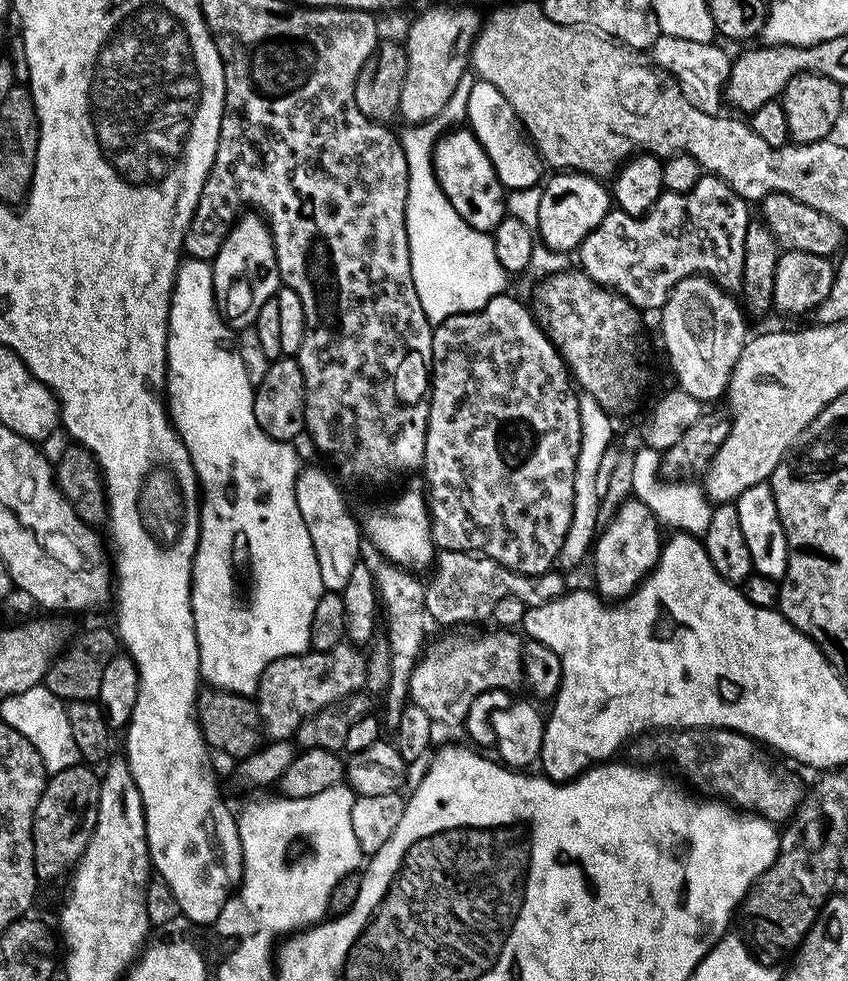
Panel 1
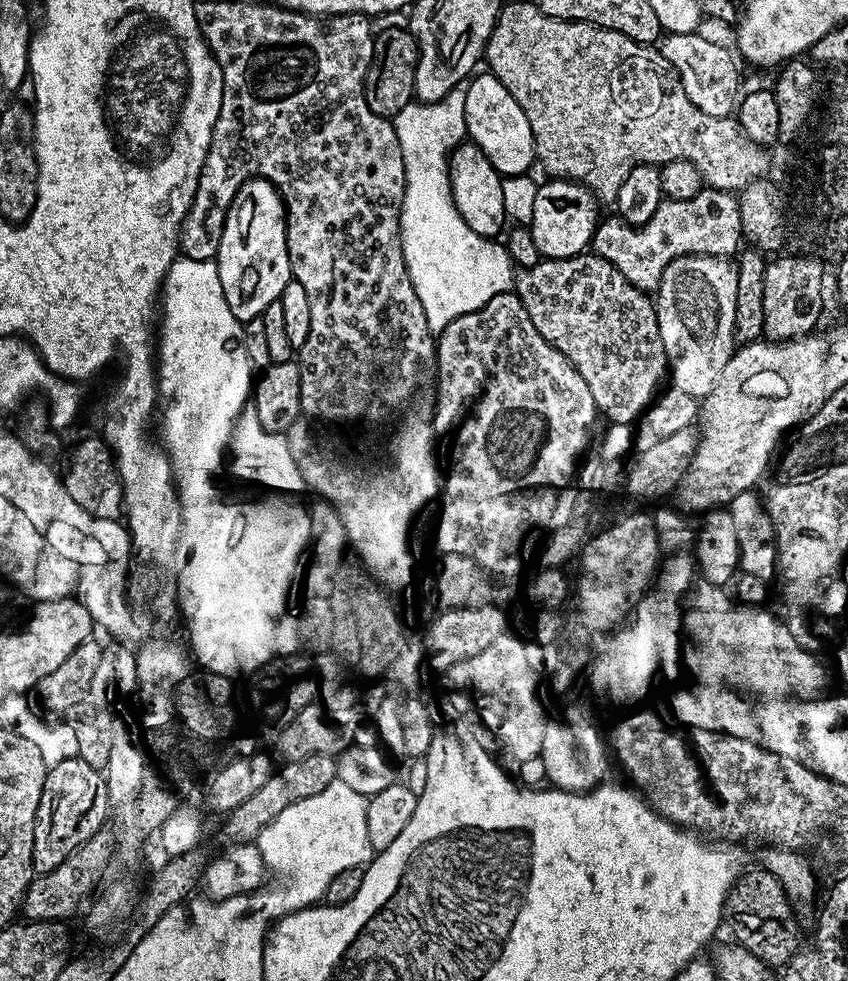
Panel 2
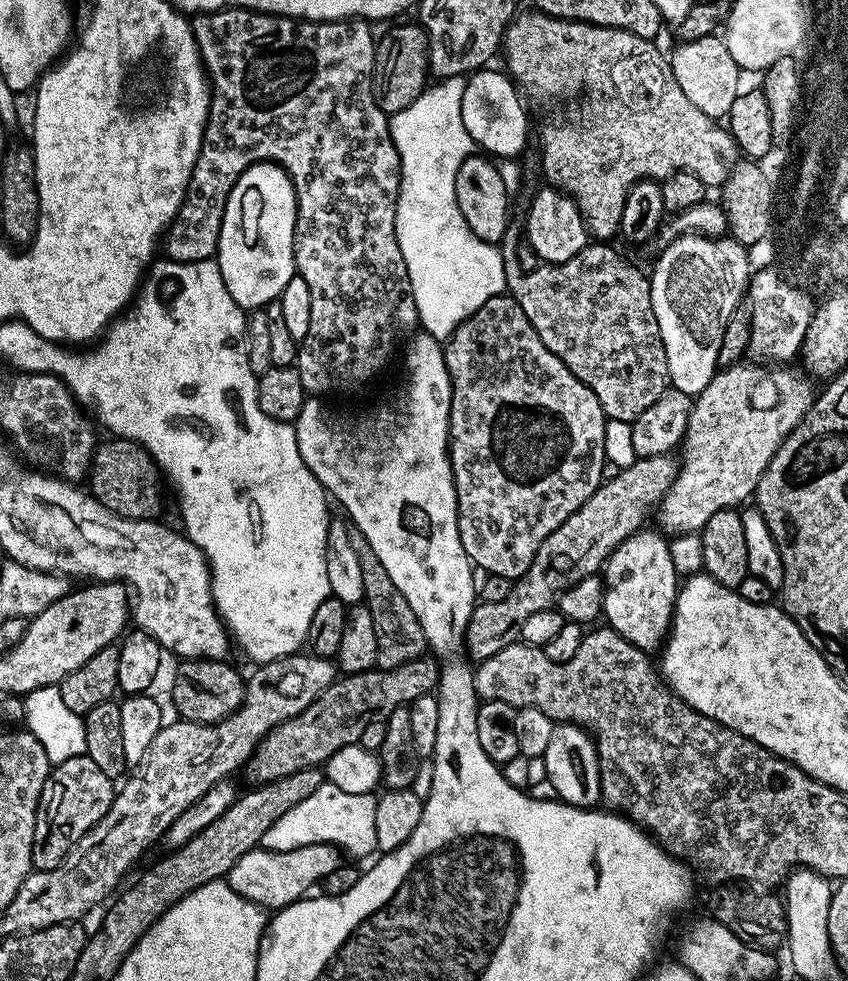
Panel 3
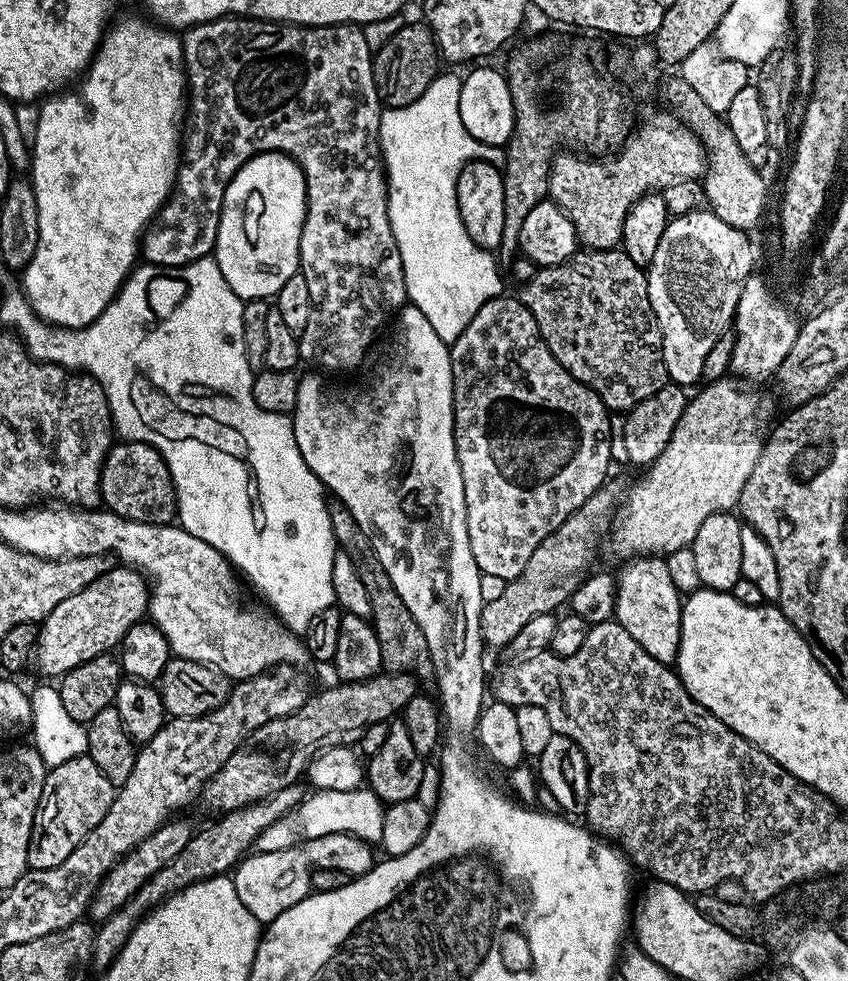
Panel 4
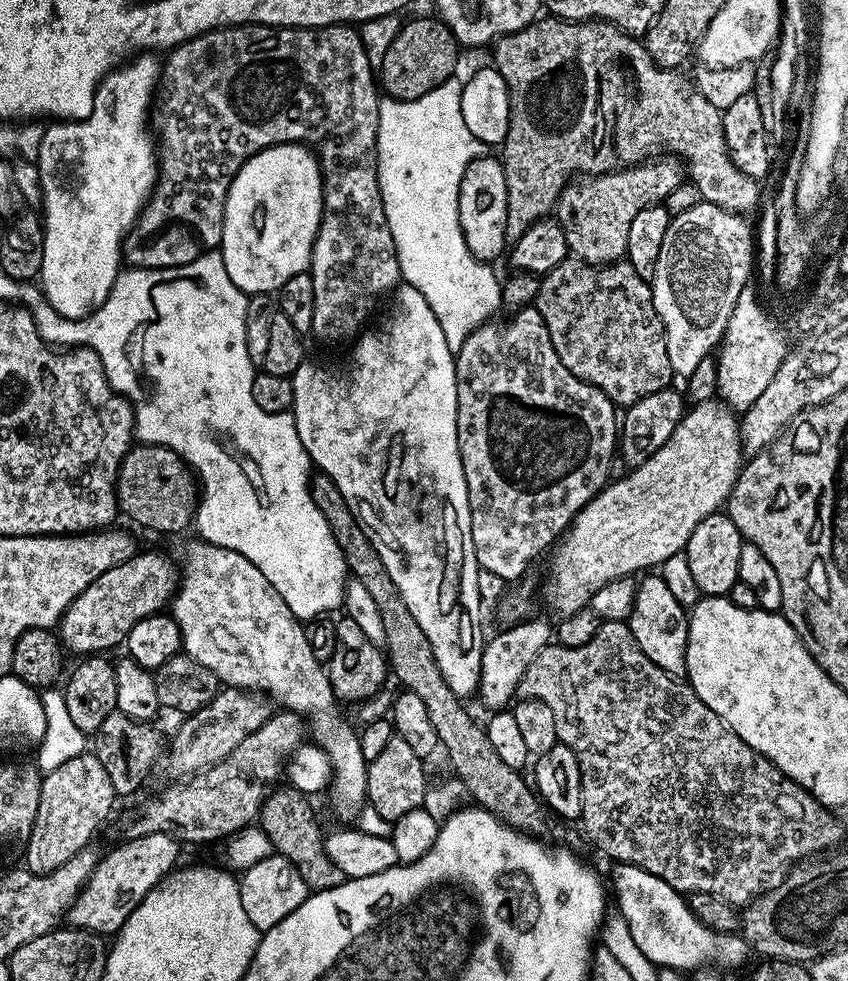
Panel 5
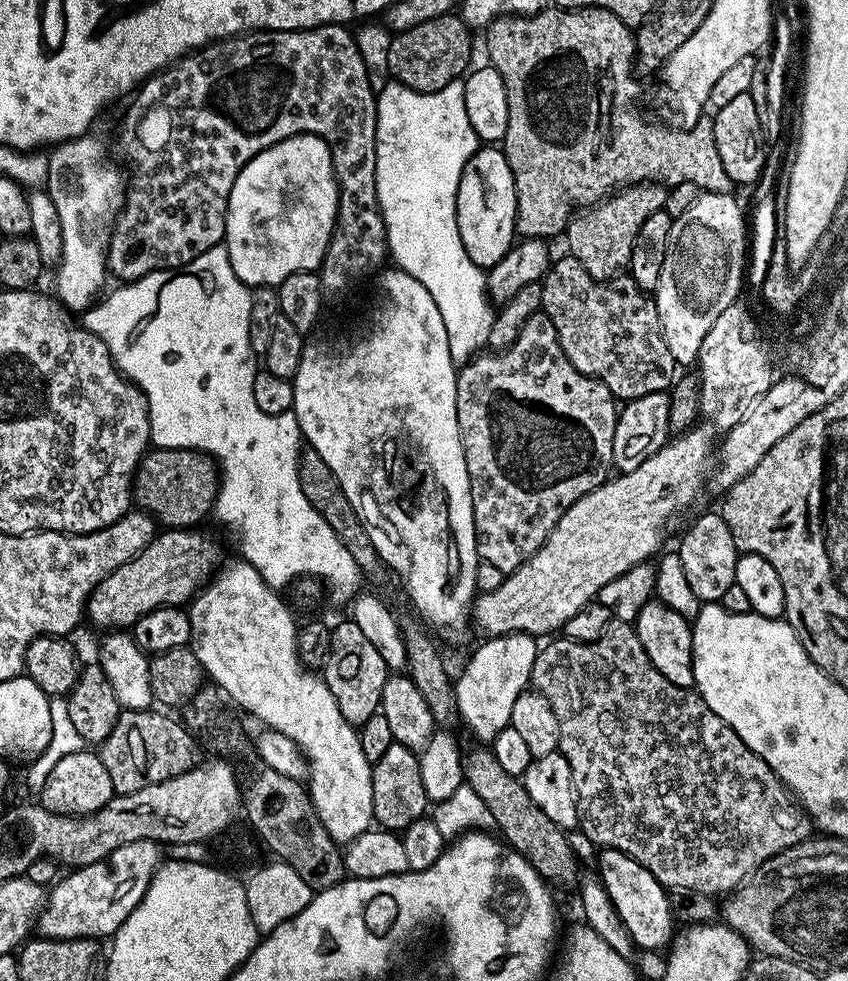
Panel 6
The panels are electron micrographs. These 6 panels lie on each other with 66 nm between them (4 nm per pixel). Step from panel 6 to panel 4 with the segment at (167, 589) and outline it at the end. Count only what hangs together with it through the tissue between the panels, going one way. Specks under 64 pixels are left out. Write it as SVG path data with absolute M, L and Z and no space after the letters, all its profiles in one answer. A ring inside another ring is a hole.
M131 566L109 567L90 586L70 594L66 602L58 602L50 610L36 634L34 664L46 675L59 678L82 666L82 662L90 662L90 658L111 653L122 642L126 630L145 619L149 595L150 585L144 573Z

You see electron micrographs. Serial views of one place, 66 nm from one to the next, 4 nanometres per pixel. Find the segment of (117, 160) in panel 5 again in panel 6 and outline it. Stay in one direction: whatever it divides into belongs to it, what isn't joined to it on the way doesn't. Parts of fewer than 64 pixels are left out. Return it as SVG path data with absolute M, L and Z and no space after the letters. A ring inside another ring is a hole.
M92 134L55 145L47 153L47 158L46 189L58 210L62 226L61 256L54 268L55 295L69 313L80 314L91 308L101 295L100 287L104 284L108 263L109 229L124 206L126 176L124 180L123 174L108 161L103 142L95 140Z

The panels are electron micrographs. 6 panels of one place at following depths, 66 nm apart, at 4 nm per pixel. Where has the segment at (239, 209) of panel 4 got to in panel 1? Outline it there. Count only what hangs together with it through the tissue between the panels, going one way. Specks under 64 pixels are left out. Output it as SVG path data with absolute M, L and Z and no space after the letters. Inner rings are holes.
M241 215L233 223L216 259L211 261L216 308L225 324L233 330L243 330L255 325L258 310L262 310L263 304L275 297L282 284L273 229L263 215L256 215Z

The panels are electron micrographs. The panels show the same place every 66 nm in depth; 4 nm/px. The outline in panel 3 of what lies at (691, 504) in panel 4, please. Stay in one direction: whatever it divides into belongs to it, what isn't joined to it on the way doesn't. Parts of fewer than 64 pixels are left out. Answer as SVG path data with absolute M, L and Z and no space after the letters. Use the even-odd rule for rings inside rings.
M741 362L739 364L733 364L730 368L720 368L717 371L716 377L710 382L710 386L706 386L706 390L702 390L699 396L695 397L692 413L690 414L690 422L688 423L688 429L684 432L684 439L682 441L682 453L684 452L684 458L679 461L679 472L673 485L670 486L668 493L665 494L664 499L660 501L658 505L658 513L660 512L660 524L659 527L668 534L679 534L681 532L694 532L699 533L705 526L706 522L710 522L710 518L714 518L714 514L718 514L718 510L723 508L736 508L743 505L744 499L751 497L756 491L756 484L762 478L762 474L766 470L766 466L770 462L770 458L774 458L774 454L780 448L780 443L784 441L785 436L789 436L795 428L800 425L800 419L808 413L809 408L812 406L814 399L814 391L812 392L813 381L809 379L807 375L801 374L799 371L791 372L791 367L788 366L776 366L771 372L771 367L765 366L760 362Z

